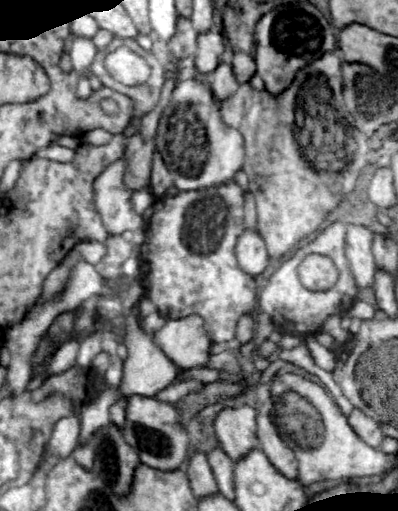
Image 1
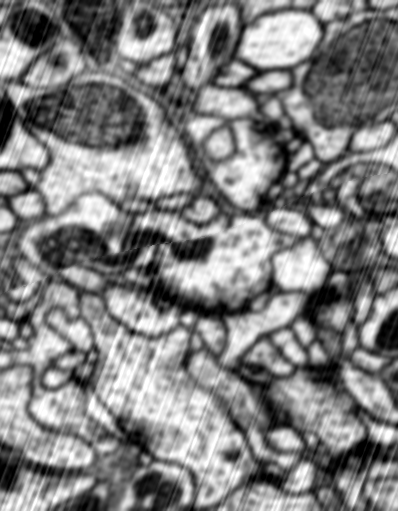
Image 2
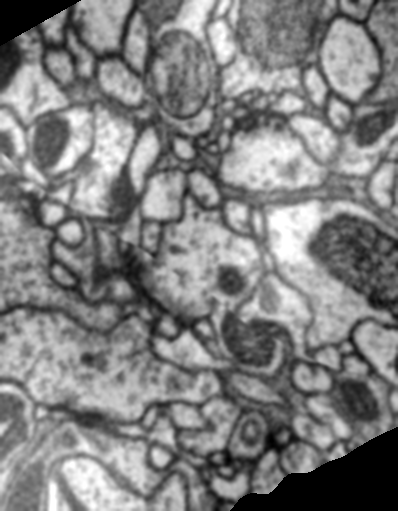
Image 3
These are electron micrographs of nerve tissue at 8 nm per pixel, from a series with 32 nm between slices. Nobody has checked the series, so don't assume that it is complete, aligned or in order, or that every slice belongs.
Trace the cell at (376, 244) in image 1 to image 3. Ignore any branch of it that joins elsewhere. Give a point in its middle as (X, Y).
(338, 116)

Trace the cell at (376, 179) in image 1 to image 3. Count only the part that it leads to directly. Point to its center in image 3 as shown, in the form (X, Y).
(379, 189)

